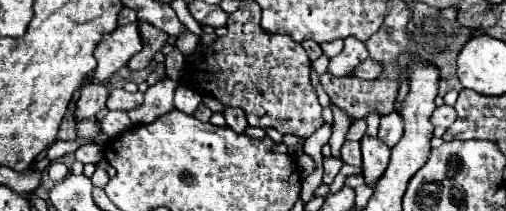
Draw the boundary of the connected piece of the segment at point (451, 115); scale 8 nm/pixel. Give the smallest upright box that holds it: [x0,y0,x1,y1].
[431,106,455,128]

